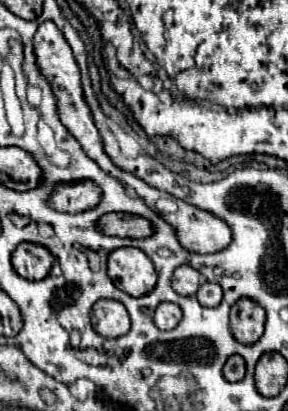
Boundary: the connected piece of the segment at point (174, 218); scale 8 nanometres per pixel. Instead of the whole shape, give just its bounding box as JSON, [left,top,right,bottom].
[166,199,234,253]

